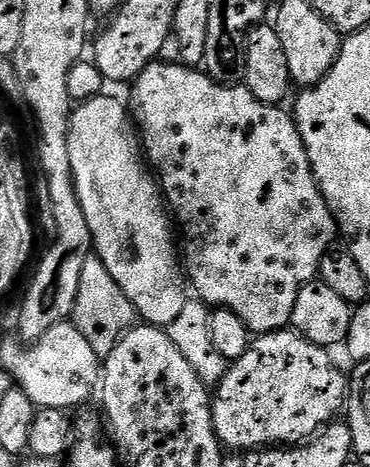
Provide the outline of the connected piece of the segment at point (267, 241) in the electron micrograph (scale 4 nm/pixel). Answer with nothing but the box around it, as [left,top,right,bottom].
[128,60,336,335]

